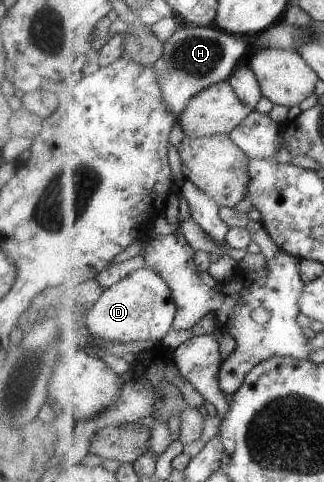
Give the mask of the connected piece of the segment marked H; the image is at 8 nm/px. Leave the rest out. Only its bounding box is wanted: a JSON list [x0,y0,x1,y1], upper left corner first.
[152,24,250,117]

